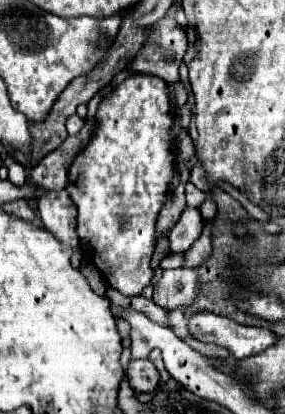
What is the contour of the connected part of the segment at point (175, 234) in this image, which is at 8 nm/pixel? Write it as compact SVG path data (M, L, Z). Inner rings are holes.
M187 207L183 211L183 215L179 217L177 225L169 231L169 243L171 243L171 251L173 253L185 253L193 241L201 235L203 231L203 219L199 209L195 207Z

